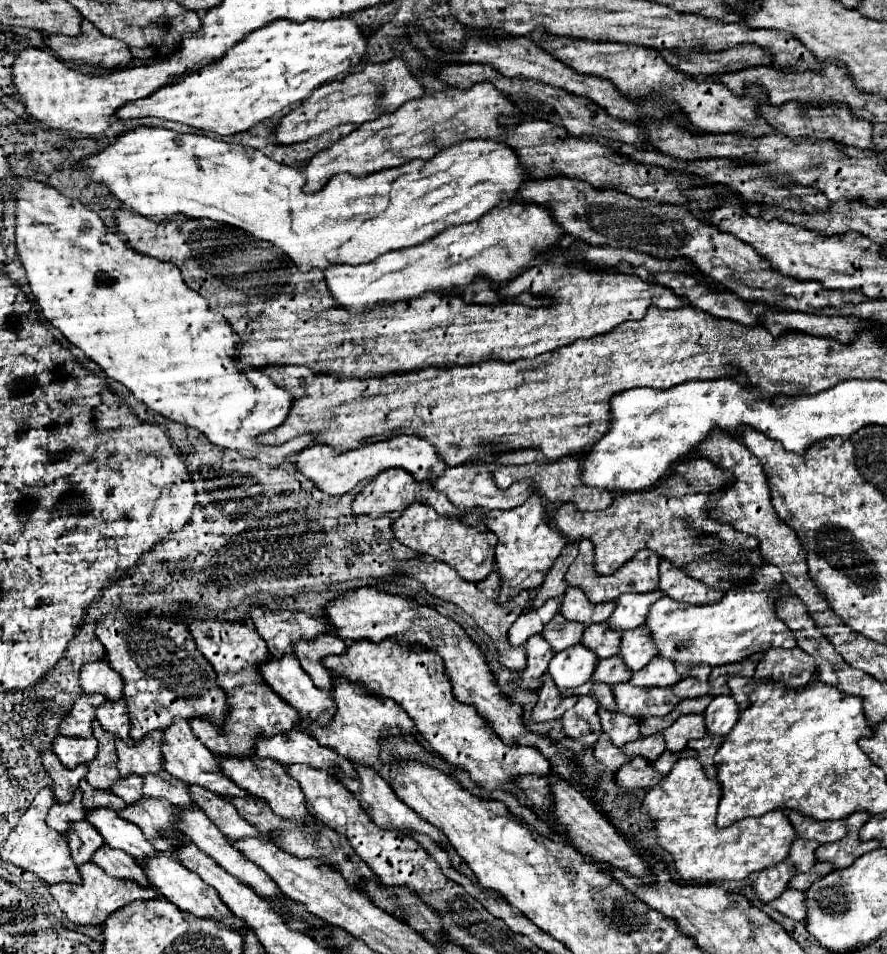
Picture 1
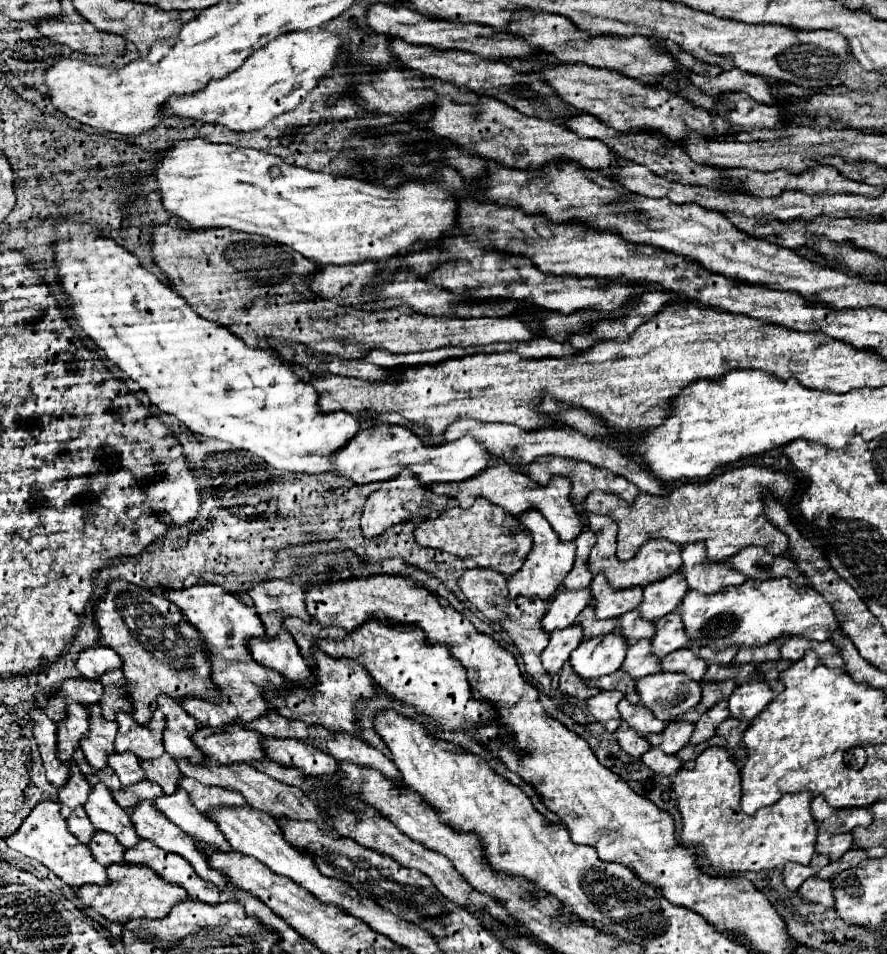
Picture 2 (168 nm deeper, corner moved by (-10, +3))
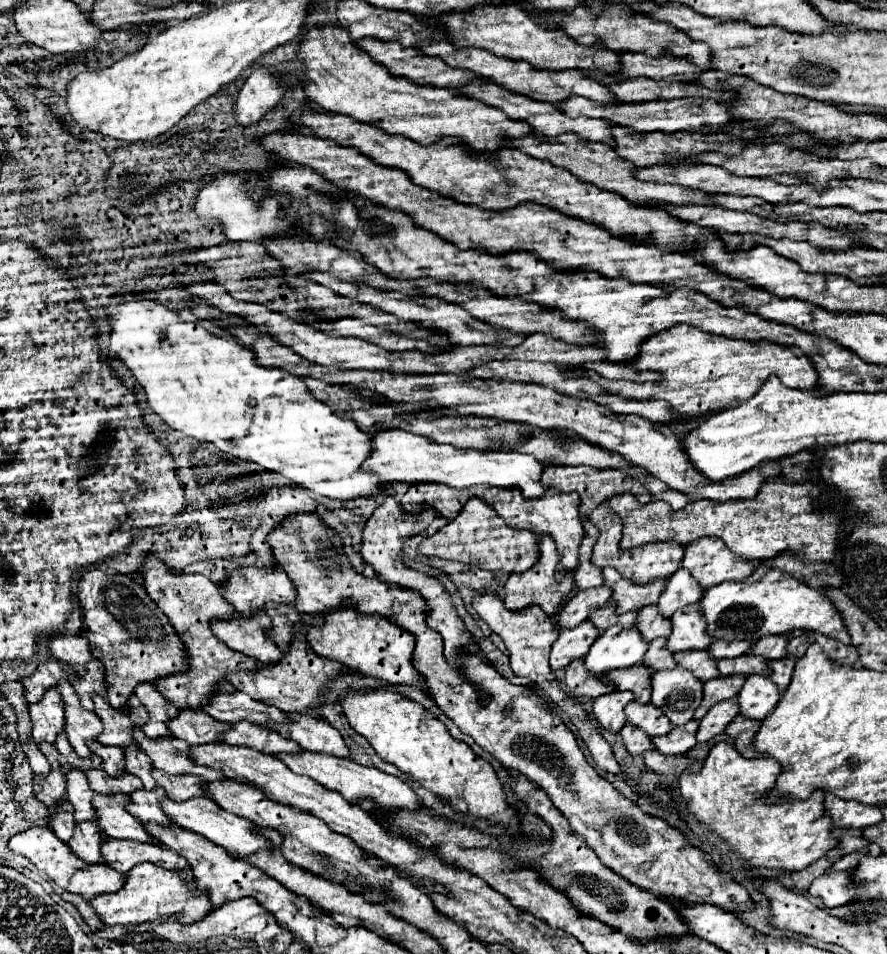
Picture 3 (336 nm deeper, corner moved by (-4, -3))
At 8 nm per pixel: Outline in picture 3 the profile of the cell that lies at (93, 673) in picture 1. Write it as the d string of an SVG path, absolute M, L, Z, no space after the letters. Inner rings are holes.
M81 634L49 638L49 650L55 658L69 664L75 674L85 674L85 664L93 658L89 642Z

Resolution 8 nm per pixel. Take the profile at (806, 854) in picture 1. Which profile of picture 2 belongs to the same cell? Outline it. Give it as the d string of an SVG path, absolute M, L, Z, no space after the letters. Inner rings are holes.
M819 834L817 836L817 854L827 856L831 862L839 860L853 846L851 834Z

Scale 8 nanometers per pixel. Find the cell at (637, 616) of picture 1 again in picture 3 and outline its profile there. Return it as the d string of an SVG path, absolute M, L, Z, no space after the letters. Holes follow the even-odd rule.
M679 568L667 580L667 590L661 594L657 606L663 616L671 616L675 614L675 610L699 602L703 598L703 592L705 592L703 586L699 586L699 582L691 576L691 572L687 568Z

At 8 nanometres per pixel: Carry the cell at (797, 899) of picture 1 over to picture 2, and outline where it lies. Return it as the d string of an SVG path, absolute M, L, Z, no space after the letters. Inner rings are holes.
M809 878L805 880L799 890L797 890L799 898L803 902L811 902L811 904L819 904L825 908L833 906L833 894L831 894L831 880L819 880L819 878Z

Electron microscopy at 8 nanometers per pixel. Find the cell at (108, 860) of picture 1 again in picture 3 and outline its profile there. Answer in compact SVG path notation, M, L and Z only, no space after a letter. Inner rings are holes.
M77 822L71 842L67 842L67 846L77 858L81 858L89 864L99 864L99 862L103 862L101 852L99 852L101 842L103 840L101 840L101 834L99 834L99 828L95 822Z

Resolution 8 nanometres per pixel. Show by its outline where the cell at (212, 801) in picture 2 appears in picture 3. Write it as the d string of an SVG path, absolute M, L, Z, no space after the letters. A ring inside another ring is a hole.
M151 770L151 776L155 782L167 792L167 796L175 802L185 802L189 798L197 796L207 796L203 790L201 778L195 778L193 774L167 774L163 770Z

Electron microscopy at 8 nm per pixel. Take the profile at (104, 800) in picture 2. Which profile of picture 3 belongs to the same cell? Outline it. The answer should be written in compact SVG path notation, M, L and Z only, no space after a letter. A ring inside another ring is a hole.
M67 770L65 782L67 782L67 798L75 808L75 812L73 812L75 820L77 822L95 820L95 808L91 804L93 790L89 788L87 776L81 770Z

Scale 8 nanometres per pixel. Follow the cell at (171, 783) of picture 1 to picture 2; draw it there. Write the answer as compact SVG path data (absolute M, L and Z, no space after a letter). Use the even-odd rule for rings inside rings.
M163 754L159 760L141 762L141 766L145 768L145 776L147 776L151 782L159 784L165 794L177 792L183 774L177 770L177 762L175 762L169 754Z

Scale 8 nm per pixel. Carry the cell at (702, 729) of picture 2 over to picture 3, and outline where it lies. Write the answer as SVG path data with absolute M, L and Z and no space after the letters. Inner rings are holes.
M731 698L731 700L723 700L719 704L715 704L707 716L701 720L701 726L699 726L699 732L697 732L697 740L699 742L707 742L711 740L713 736L725 732L727 724L739 714L739 702L737 698Z

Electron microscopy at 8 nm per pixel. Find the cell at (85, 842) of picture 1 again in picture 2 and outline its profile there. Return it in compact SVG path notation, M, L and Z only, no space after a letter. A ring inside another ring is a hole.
M75 808L73 816L67 818L67 824L69 824L69 832L73 836L77 836L77 840L81 840L81 844L89 844L91 838L95 836L95 832L97 832L93 828L93 824L89 822L89 818L87 818L83 808Z

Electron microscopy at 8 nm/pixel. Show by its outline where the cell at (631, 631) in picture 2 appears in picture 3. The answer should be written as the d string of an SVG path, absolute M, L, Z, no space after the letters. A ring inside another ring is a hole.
M647 606L647 608L639 610L637 628L641 630L641 634L643 634L643 638L645 638L647 642L671 634L671 622L669 622L669 618L665 618L665 616L659 612L657 606Z

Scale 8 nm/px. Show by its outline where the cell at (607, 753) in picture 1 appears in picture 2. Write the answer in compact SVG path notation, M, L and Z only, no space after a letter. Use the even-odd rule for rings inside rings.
M625 720L617 728L615 736L617 736L617 742L619 742L621 750L627 752L627 754L631 754L631 756L635 756L635 758L639 758L641 754L645 754L651 748L651 744L643 736L633 734L633 730L629 728L629 724L625 724Z

